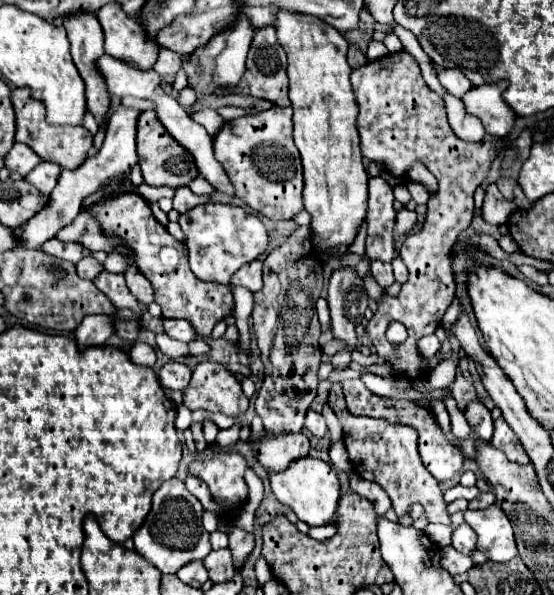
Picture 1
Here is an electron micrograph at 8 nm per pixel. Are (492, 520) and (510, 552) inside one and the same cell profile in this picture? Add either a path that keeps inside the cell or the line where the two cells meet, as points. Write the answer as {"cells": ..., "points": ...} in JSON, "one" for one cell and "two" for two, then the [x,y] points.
{"cells":"one","points":[[502,537]]}

